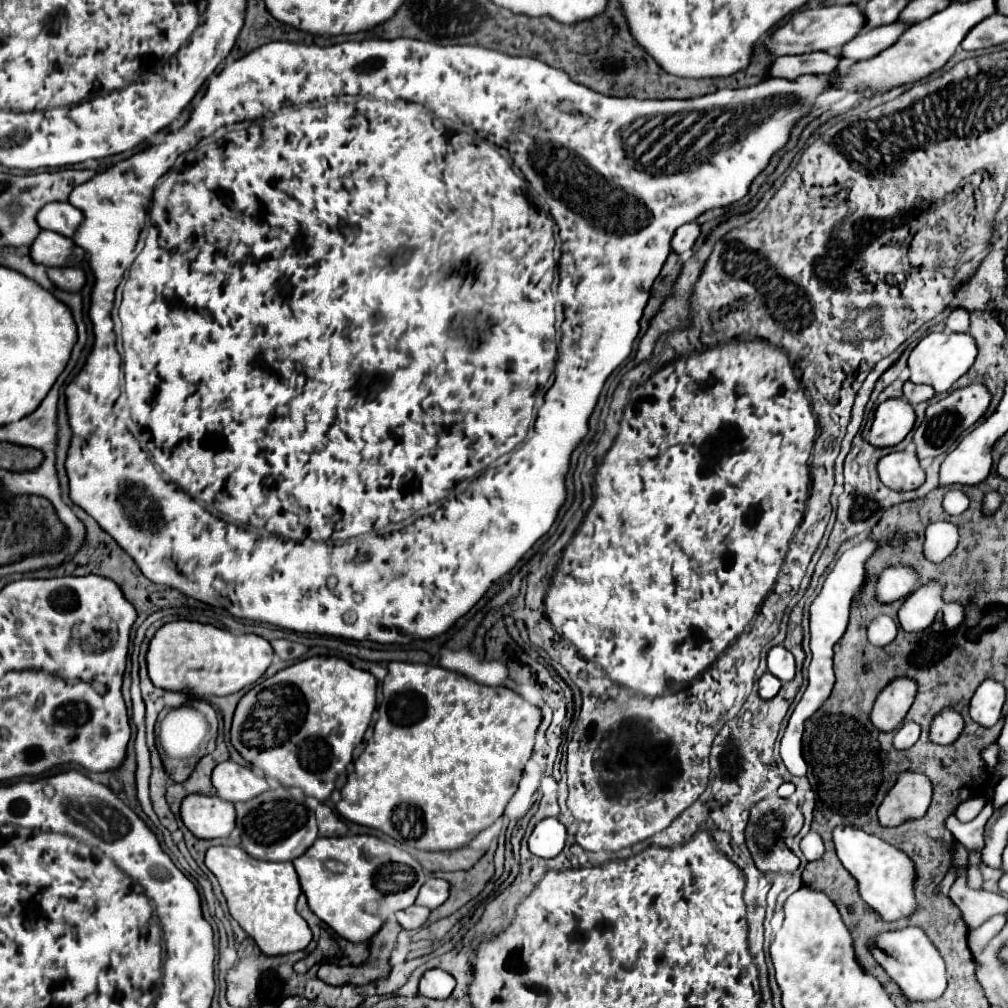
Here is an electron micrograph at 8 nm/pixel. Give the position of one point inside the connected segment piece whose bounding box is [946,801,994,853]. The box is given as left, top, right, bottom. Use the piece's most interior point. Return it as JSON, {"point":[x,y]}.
{"point":[971,835]}

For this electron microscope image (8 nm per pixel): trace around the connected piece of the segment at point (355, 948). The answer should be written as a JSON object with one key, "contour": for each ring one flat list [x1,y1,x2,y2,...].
{"contour":[[340,941,340,947,342,947,342,953,346,955,346,961,350,965,362,965,364,961,368,961,368,945,366,943,354,945,348,941]]}

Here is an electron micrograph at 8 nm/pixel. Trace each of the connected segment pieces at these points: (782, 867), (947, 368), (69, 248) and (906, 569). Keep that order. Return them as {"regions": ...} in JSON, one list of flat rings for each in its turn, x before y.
{"regions":[[[764,797,754,805,750,811,748,827,746,827,746,845,752,853,752,859,756,867,762,873,790,873,796,871,800,865,800,859,786,847,786,839,794,837,804,825,804,815,800,807,788,799,782,797]],[[930,333,926,335,910,353,908,357,908,367,910,367,910,381,912,383,922,383,922,385,932,385,936,393,948,391,974,363,978,355,976,343,968,333]],[[44,231,32,243,32,259,36,263,48,267,64,267,64,265,78,265,86,257,86,251,80,249,70,237,60,233]],[[890,565,886,567,876,581,876,599,878,603,894,603,906,599,914,593,918,583,918,573,910,565]]]}

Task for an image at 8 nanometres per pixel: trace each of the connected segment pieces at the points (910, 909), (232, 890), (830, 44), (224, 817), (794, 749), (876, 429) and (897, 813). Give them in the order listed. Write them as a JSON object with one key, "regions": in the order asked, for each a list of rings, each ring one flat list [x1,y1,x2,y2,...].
{"regions":[[[838,825,834,829,834,845,842,865,854,875,860,885,860,897,872,909,876,909,884,921,896,921,914,913,916,873,914,863,910,861,910,857,906,857,906,853,900,853,896,847,862,829,854,829,852,825]],[[216,845,206,853,206,867,216,875,220,883,232,919,236,919,238,925,256,941,264,955,278,957,284,953,296,953,310,943,312,933,306,921,296,913,296,899,302,891,294,865,290,861,258,861,254,857,248,857,242,847]],[[846,3,846,5,806,9,806,11,794,13,784,27,780,27,774,35,770,35,766,41,766,47,776,57,800,55,800,53,810,53,810,51,828,51,828,53,838,55,842,47,862,31,864,25,866,25,864,3]],[[188,795,180,813,184,825,200,839,224,839,232,833,236,821,232,803,208,795]],[[864,539,862,543,854,545,856,547,856,559,858,561,836,561,832,571,828,573,822,591,818,593,818,597,812,601,810,605,810,649,812,649,812,663,810,663,810,675,808,675,808,687,800,699,800,703,796,705,796,709,790,715,786,733,780,741,780,755,784,765,788,767,788,771,796,777,804,777,806,775,806,763,802,757,802,731,804,731,804,723,806,719,820,709,820,705,828,699,832,685,834,685,834,671,832,671,832,647,836,645,836,641,844,635,846,625,848,625,848,609,852,603,852,597,860,591,862,583,864,583,864,563,866,559,874,553,876,549,876,541,872,539]],[[886,399,876,407,870,443,878,447,892,447,900,443,914,427,914,407,904,399]],[[905,772,904,775,900,775,892,793,887,793,878,807,879,823,885,827,896,827,906,821,920,819,928,811,930,801,930,781,916,772]]]}

